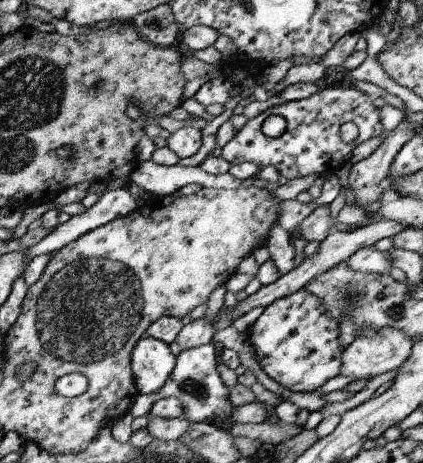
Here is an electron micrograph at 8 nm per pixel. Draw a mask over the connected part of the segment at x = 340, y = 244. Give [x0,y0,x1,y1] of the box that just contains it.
[214,220,407,331]

